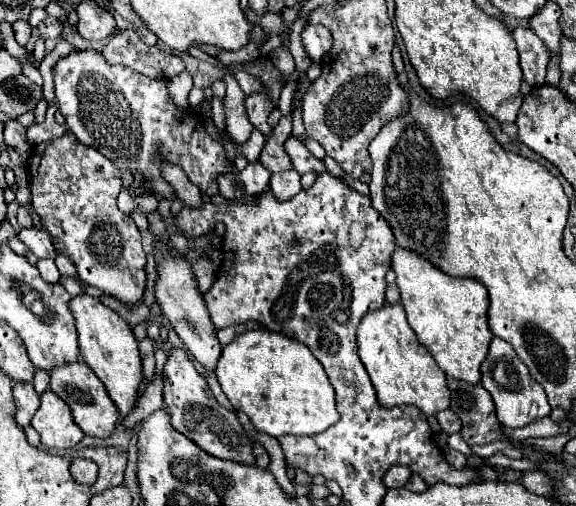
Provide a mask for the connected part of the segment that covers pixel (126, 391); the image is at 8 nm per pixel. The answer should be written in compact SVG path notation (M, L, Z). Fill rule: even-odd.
M88 294L74 296L70 302L70 310L76 320L82 360L96 372L96 376L106 386L108 396L114 400L120 412L120 418L126 418L136 406L138 388L140 388L140 382L144 380L142 360L138 354L138 342L130 326L114 310L110 310L98 298L92 298Z

